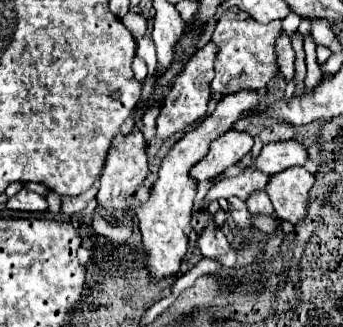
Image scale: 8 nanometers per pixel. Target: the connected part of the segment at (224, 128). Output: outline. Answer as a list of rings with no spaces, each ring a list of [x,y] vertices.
[[[242,89],[238,93],[226,95],[218,101],[212,115],[200,121],[194,129],[184,133],[184,137],[170,149],[166,159],[162,161],[158,181],[152,187],[152,193],[146,203],[142,203],[136,209],[138,227],[142,233],[142,247],[146,253],[146,269],[150,279],[160,281],[166,277],[172,277],[182,263],[182,257],[188,251],[188,227],[190,227],[190,211],[192,211],[192,199],[196,195],[196,183],[190,179],[188,171],[194,163],[198,163],[206,153],[214,139],[228,133],[238,119],[242,119],[242,113],[252,113],[258,107],[260,93],[254,89]]]

